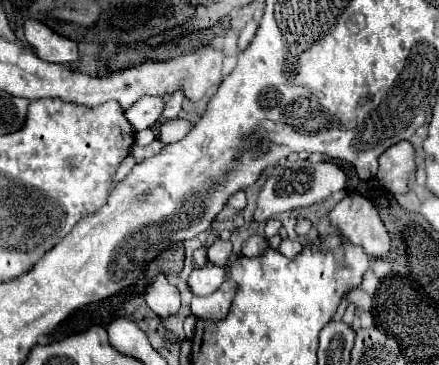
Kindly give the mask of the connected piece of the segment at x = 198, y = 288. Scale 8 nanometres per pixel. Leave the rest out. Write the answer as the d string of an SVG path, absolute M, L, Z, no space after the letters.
M207 263L199 269L193 269L193 273L187 279L187 285L193 295L211 295L213 291L219 289L223 281L225 281L225 269Z

